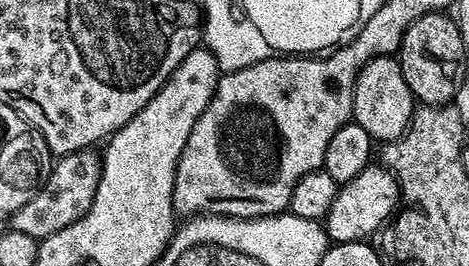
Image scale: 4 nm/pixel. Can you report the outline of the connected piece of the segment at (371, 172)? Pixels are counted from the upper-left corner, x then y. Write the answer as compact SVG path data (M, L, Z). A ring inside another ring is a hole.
M369 163L357 177L343 182L337 188L334 203L322 221L324 228L328 230L329 242L362 241L371 238L371 233L395 214L400 200L400 186L397 185L392 171L385 169L383 164Z

